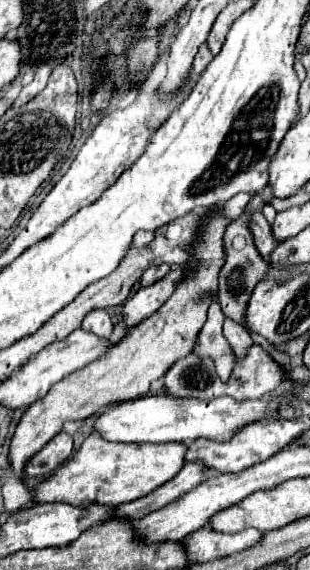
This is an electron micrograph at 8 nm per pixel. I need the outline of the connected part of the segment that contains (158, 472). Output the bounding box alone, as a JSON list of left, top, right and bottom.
[36,433,186,507]

